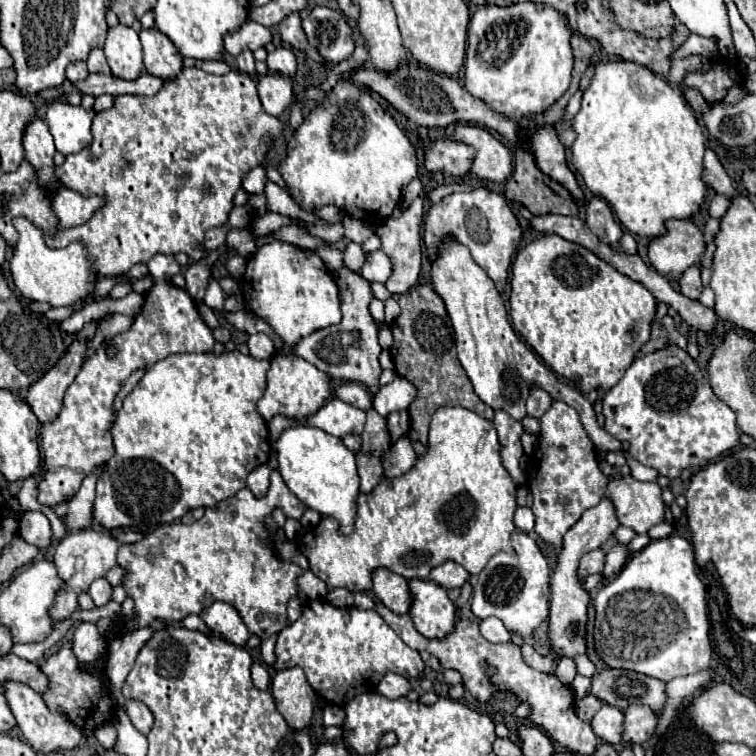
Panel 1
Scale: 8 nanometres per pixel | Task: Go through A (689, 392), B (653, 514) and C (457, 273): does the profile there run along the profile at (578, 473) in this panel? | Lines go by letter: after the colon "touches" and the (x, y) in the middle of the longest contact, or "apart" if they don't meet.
A: apart
B: touches (607, 484)
C: touches (580, 422)

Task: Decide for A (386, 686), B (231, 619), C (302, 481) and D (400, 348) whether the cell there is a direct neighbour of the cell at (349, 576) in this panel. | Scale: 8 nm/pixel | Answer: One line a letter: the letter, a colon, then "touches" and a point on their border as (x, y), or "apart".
A: apart
B: apart
C: touches (338, 521)
D: touches (453, 406)

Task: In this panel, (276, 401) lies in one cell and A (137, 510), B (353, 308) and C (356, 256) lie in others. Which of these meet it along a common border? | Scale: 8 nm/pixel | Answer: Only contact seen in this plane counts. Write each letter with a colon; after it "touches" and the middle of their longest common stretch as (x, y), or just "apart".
A: touches (262, 394)
B: touches (313, 365)
C: apart

